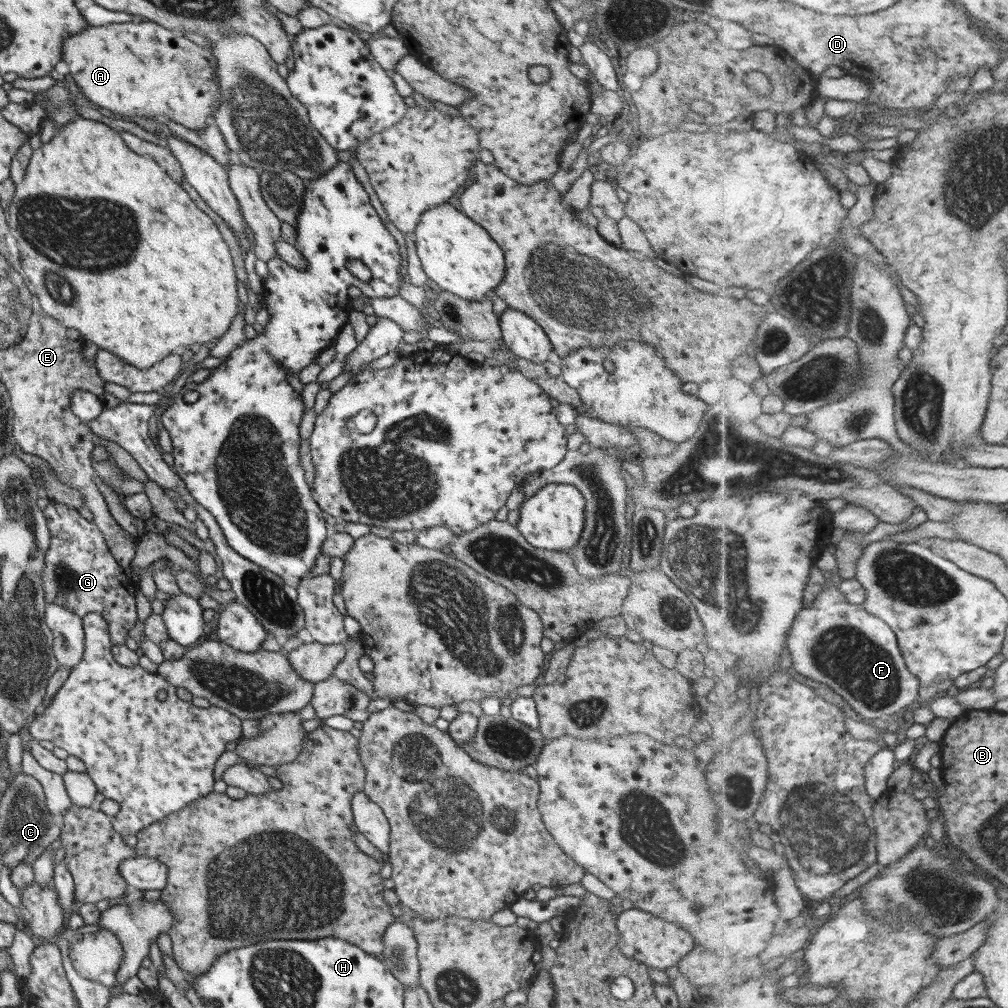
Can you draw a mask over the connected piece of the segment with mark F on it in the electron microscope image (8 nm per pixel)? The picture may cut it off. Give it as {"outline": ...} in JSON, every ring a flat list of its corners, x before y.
{"outline":[[831,576,812,604,799,611,786,644,792,669,807,679,827,685,864,721,897,716,899,711,916,705,921,681,907,669,895,631,862,604,847,602,838,581]]}

